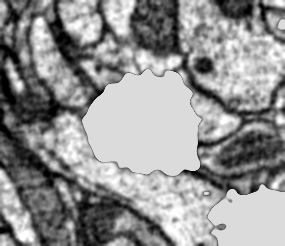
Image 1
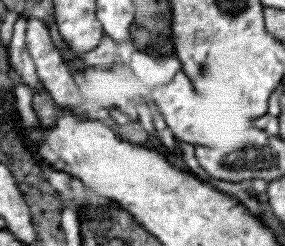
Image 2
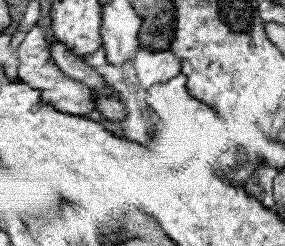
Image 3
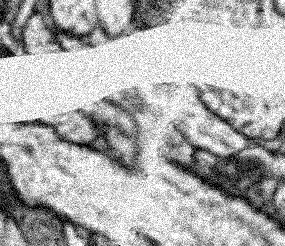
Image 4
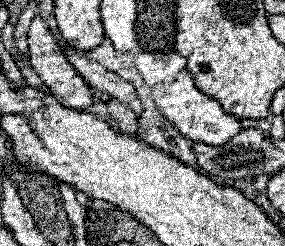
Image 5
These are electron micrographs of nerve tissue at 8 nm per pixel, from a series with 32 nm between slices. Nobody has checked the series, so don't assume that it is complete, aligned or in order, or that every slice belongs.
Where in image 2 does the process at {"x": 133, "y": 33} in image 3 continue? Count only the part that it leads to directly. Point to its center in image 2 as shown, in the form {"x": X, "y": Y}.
{"x": 116, "y": 8}

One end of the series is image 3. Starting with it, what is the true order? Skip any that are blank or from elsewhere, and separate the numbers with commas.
3, 4, 5, 1, 2

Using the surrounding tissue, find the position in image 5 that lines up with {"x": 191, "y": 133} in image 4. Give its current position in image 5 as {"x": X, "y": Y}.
{"x": 186, "y": 126}

